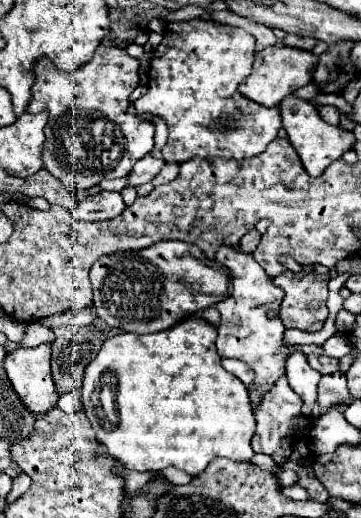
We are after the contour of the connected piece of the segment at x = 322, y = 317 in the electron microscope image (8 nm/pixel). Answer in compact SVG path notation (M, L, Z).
M290 270L274 278L274 284L286 292L280 308L280 318L286 328L300 328L304 332L322 330L328 318L328 280L328 274L296 274Z

